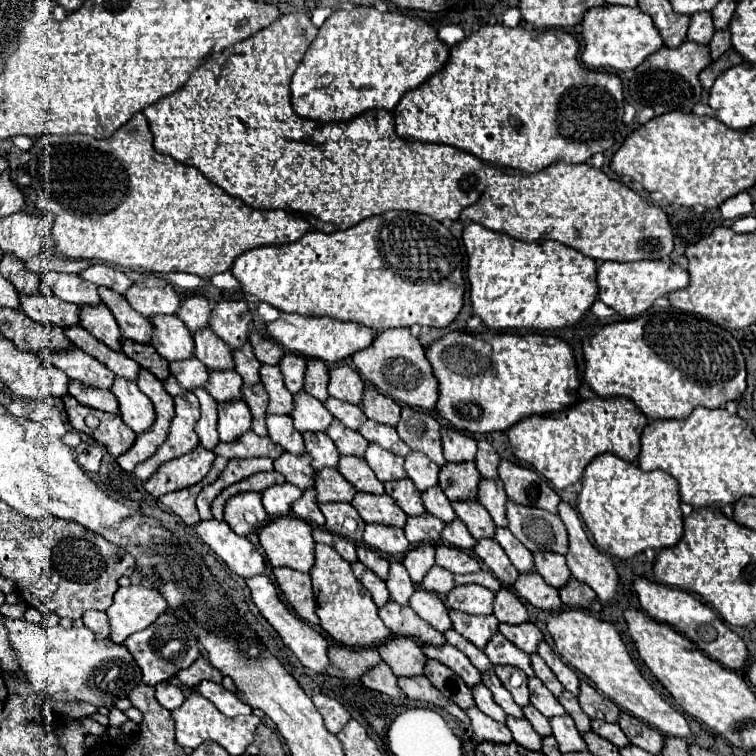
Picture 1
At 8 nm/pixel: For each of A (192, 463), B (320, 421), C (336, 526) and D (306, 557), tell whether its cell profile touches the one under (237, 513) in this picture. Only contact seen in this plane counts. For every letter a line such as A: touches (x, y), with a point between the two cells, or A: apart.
A: apart
B: apart
C: apart
D: touches (265, 524)

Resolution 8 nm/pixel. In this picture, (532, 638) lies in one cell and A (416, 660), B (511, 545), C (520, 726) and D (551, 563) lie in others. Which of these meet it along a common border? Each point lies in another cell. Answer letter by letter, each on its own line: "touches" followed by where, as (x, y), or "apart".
A: apart
B: apart
C: apart
D: apart

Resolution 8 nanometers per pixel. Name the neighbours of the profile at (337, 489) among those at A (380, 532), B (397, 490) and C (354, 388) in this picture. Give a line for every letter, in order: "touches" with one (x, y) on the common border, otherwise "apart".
A: apart
B: apart
C: apart

